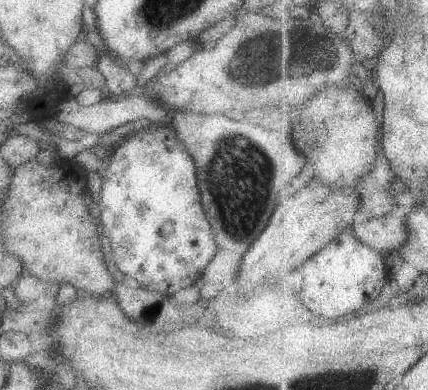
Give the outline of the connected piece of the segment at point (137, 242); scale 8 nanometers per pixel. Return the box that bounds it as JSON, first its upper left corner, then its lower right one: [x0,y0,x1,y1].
[95,125,215,298]

